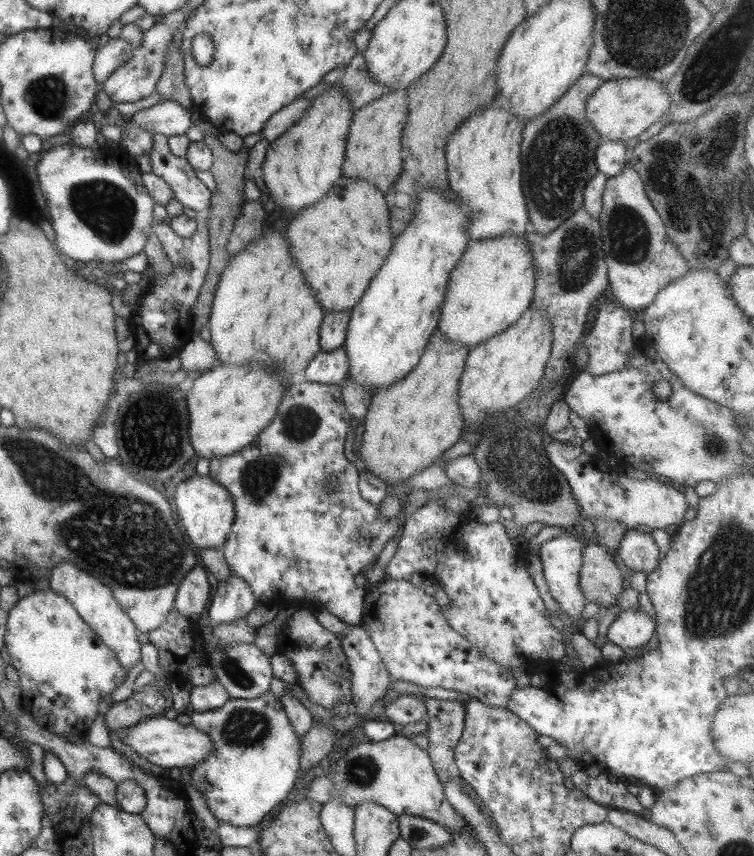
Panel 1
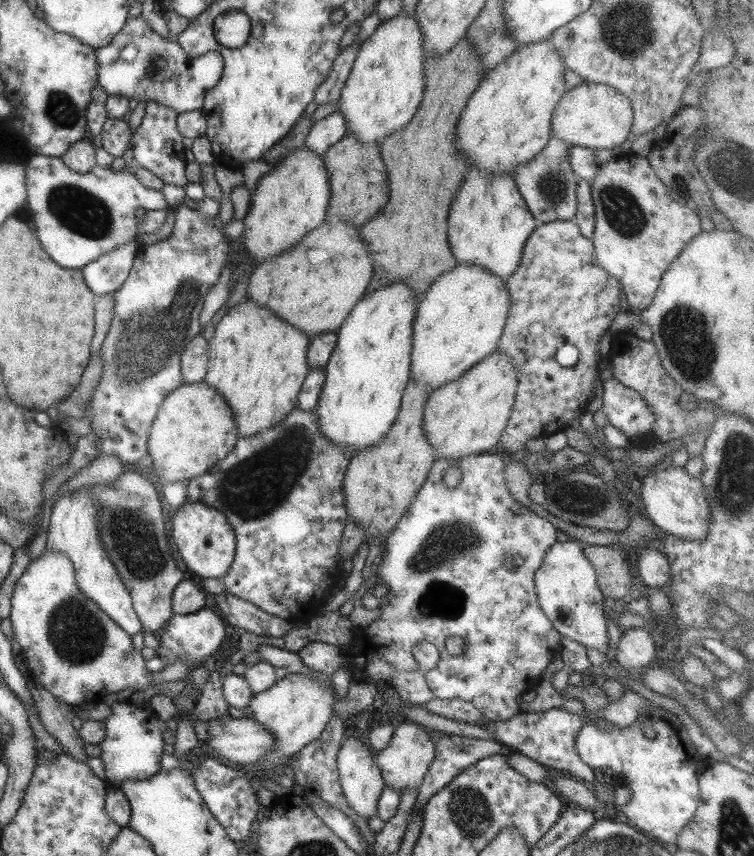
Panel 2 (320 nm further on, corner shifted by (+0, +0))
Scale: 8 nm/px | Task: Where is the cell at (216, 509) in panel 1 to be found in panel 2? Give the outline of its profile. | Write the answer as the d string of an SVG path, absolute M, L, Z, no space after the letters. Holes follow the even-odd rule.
M184 502L172 512L170 535L179 558L196 579L220 579L234 559L235 537L231 525L219 511L201 502Z

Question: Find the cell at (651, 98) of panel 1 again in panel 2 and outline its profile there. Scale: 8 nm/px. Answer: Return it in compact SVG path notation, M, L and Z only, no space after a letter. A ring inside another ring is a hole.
M583 82L567 89L555 104L550 120L551 133L568 146L586 149L610 149L619 146L629 134L632 108L629 99L604 84Z

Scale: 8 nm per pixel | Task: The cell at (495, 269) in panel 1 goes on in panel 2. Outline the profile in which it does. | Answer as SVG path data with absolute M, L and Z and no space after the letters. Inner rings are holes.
M461 263L434 279L427 293L417 299L412 320L410 380L419 384L422 390L432 391L460 378L466 370L495 352L509 308L505 281L480 266Z

